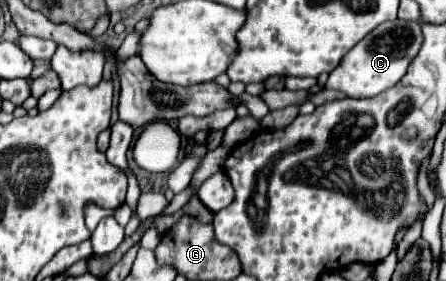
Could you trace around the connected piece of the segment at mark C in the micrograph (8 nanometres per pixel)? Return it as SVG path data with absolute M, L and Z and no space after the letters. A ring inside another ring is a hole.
M391 20L377 26L369 36L365 36L355 48L349 50L349 54L343 58L341 66L329 74L329 80L325 88L339 90L349 98L371 98L377 96L391 86L395 86L409 66L409 62L419 54L423 42L421 24L419 22L407 22L407 20Z

